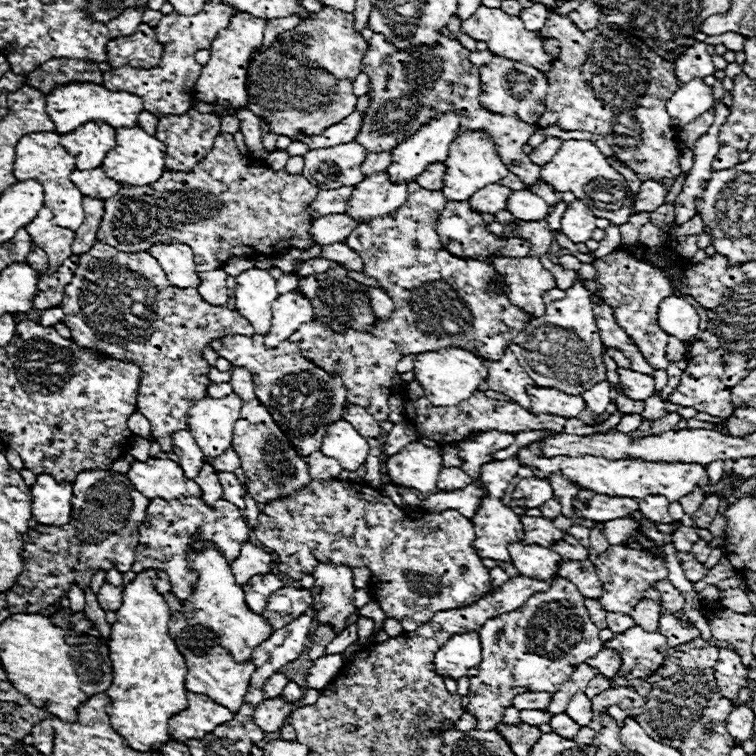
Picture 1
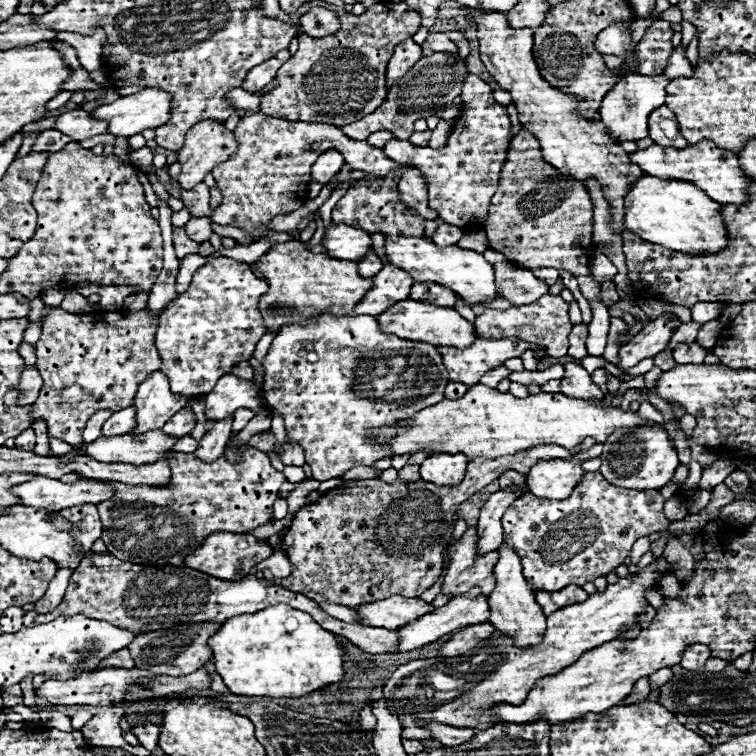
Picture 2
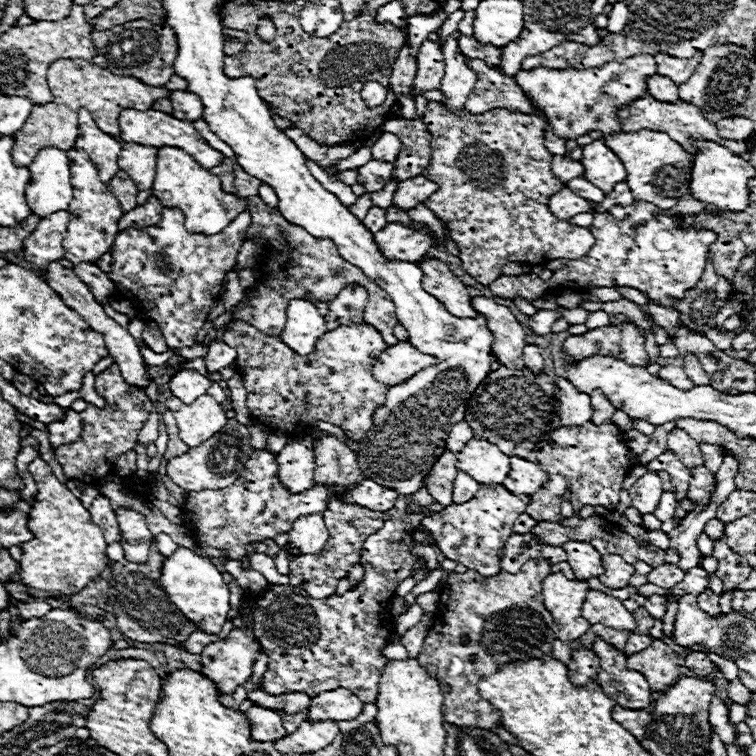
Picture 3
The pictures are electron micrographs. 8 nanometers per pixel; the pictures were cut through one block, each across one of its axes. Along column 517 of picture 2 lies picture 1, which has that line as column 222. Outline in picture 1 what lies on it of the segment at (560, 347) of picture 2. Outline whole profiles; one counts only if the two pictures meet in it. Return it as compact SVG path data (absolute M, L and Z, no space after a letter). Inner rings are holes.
M96 240L96 244L88 252L84 252L84 256L78 256L78 266L74 274L78 280L72 280L66 286L66 296L62 304L66 312L64 324L70 328L72 340L82 348L98 348L108 356L128 360L142 370L137 410L150 422L150 440L158 442L162 452L172 452L172 434L178 430L188 430L186 414L192 408L192 404L206 396L206 390L210 386L210 380L206 376L208 362L204 360L202 350L214 338L254 336L254 328L248 324L248 320L240 316L238 310L212 306L206 300L202 300L196 288L172 286L166 274L160 270L158 262L148 252L124 254Z

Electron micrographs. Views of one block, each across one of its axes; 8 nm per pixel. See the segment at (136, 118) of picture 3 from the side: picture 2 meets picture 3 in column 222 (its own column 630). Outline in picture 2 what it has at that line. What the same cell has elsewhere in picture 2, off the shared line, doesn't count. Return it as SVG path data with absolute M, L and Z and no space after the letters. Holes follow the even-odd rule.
M702 140L698 144L690 144L684 150L674 148L662 148L658 144L652 144L646 150L638 150L630 156L634 164L638 164L646 174L666 178L666 180L684 180L700 188L708 198L712 198L718 204L746 204L750 202L750 194L746 194L746 184L752 184L752 178L746 178L746 172L740 168L738 154L732 150L716 148L714 142Z

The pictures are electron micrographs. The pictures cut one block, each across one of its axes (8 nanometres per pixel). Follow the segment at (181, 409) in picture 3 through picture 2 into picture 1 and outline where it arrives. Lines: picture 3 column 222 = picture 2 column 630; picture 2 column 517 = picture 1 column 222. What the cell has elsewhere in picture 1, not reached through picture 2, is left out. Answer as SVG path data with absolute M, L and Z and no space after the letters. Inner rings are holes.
M236 394L196 402L188 412L190 432L206 458L216 458L232 446L234 422L240 418L242 400Z

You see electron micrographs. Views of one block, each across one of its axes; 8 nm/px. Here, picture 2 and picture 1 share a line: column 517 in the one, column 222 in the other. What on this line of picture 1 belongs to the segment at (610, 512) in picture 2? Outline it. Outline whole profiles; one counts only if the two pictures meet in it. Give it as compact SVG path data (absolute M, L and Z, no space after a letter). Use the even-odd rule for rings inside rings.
M174 498L174 500L152 500L146 510L146 518L140 524L140 542L136 546L136 558L132 564L134 572L156 568L164 570L172 584L172 594L184 600L192 594L192 584L196 582L194 572L190 572L186 562L186 546L192 542L192 534L202 532L208 540L212 540L220 552L232 562L240 554L240 546L248 540L250 528L240 514L240 508L226 500L218 500L214 506L206 506L200 498Z

